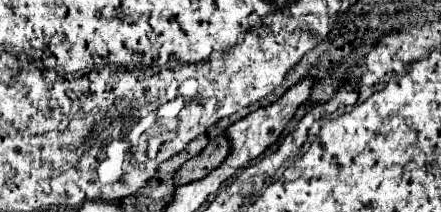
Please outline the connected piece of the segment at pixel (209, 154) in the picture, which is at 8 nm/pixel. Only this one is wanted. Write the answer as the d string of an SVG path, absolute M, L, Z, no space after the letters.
M225 134L215 138L213 142L209 142L209 146L205 146L205 150L201 154L191 158L189 162L185 162L185 166L181 166L181 170L177 170L175 184L183 186L183 184L205 178L209 172L213 172L217 166L221 166L221 162L227 158L229 150L231 150L231 144Z

